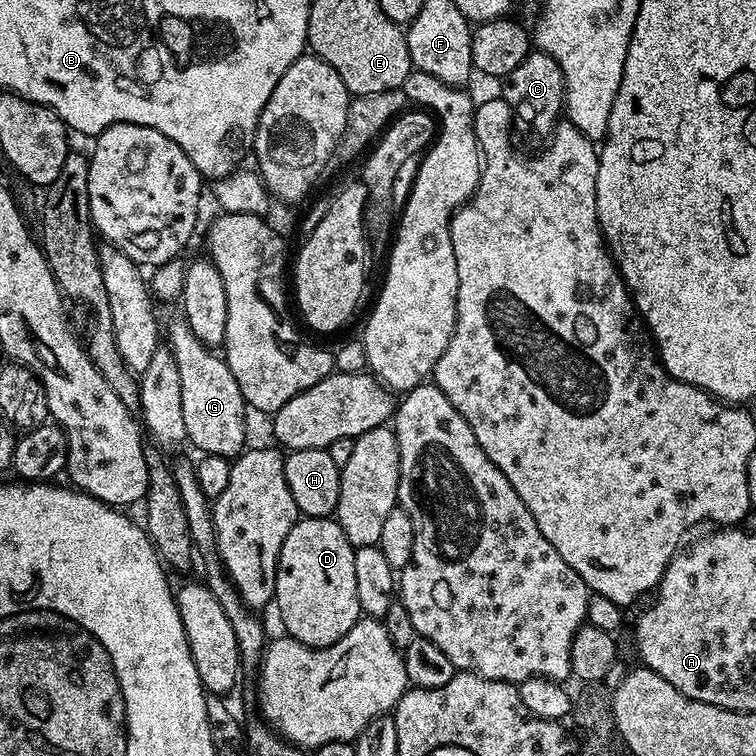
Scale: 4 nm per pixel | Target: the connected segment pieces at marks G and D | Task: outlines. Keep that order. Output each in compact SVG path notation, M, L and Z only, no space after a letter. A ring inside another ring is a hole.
M180 318L169 328L167 325L166 344L174 354L174 362L178 362L178 374L182 374L182 418L187 443L206 456L239 456L249 443L248 428L244 425L246 405L234 374L230 374L228 361L204 345Z
M310 516L297 519L296 524L286 534L276 567L276 594L274 608L280 611L283 631L292 639L302 642L307 648L329 648L338 638L345 636L361 619L357 585L354 576L356 549L346 538L342 526L335 519L326 516Z

